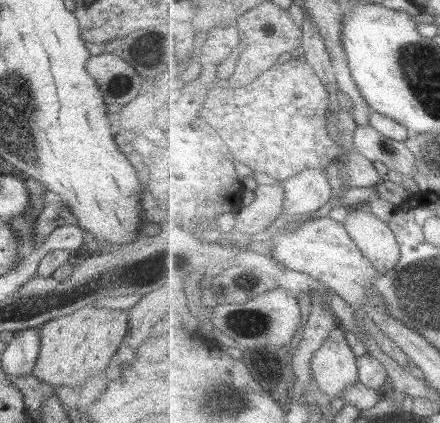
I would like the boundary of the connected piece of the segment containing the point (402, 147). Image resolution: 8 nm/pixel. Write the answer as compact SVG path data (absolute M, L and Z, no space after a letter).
M374 125L356 129L355 143L357 150L374 162L383 162L388 168L400 172L407 178L415 178L418 173L418 156L406 142L382 134Z

